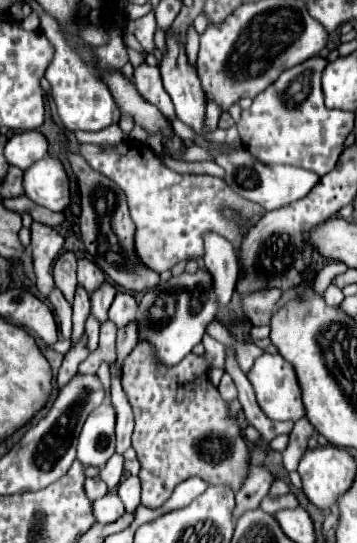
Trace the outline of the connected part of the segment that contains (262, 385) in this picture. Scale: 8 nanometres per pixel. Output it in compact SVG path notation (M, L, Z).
M264 353L262 357L258 357L254 367L248 373L248 379L250 379L252 387L254 387L254 393L256 393L260 409L272 421L286 421L286 419L298 421L298 419L302 419L306 415L306 411L302 407L300 385L298 385L298 379L294 375L294 367L286 359L282 359L282 355L278 355L278 353L276 355Z

